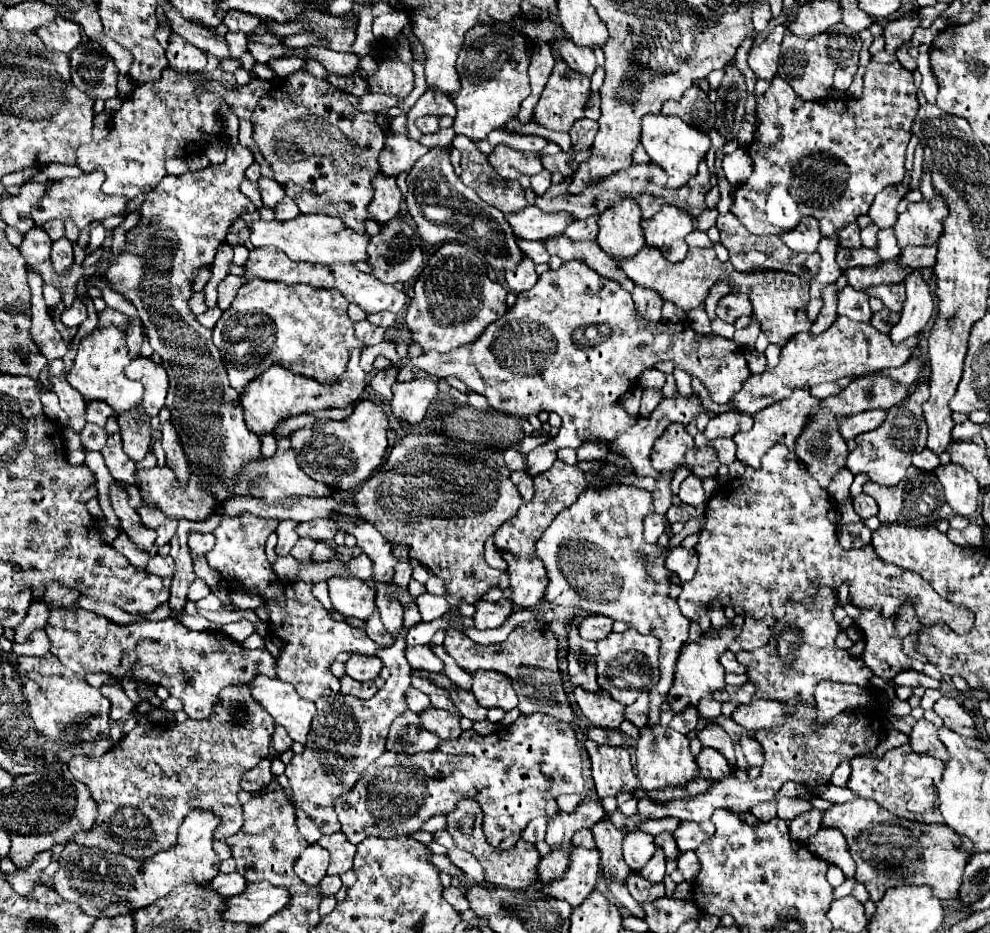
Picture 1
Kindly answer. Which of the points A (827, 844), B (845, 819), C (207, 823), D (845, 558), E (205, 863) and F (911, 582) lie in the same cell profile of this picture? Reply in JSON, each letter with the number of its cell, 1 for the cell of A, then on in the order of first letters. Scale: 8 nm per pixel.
{"A":1,"B":2,"C":3,"D":4,"E":3,"F":4}

